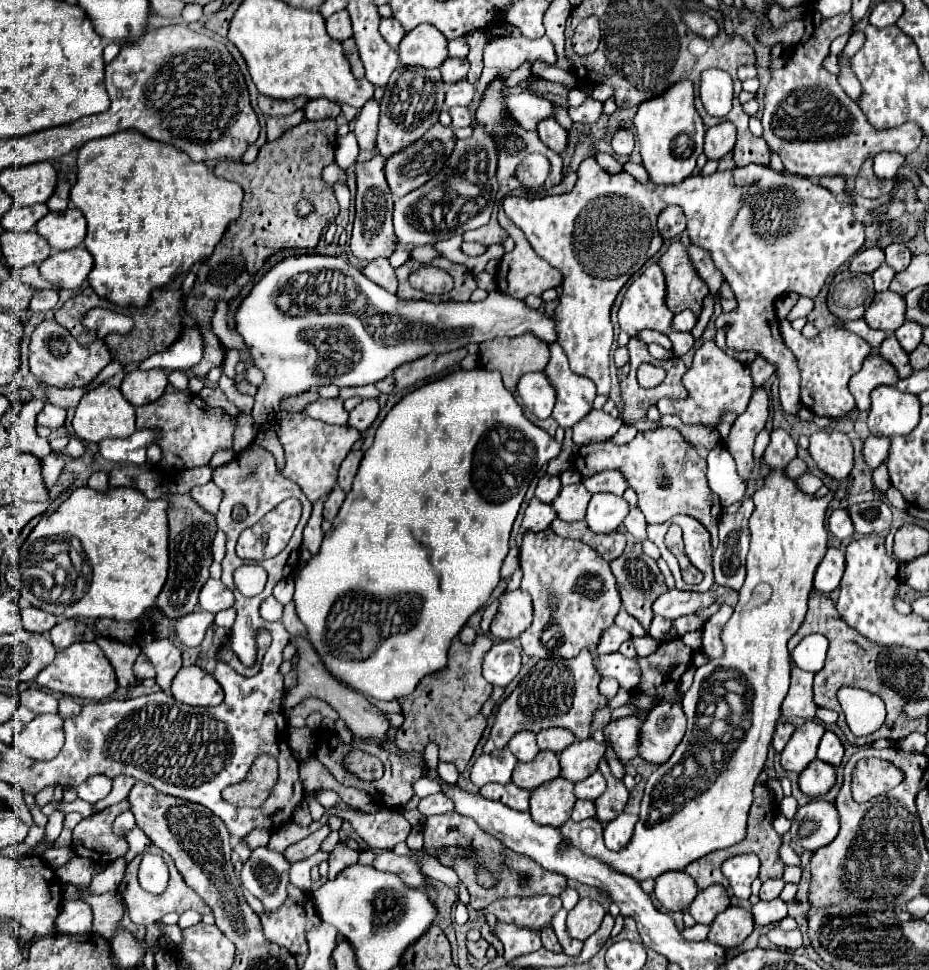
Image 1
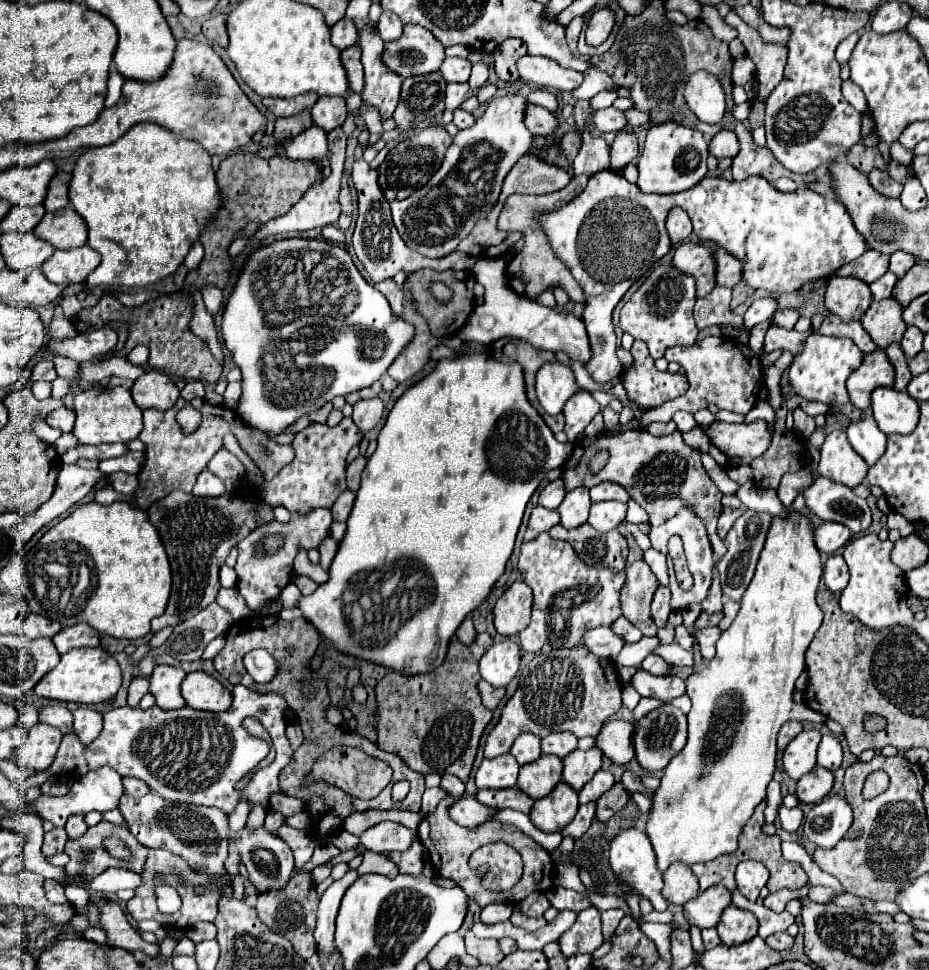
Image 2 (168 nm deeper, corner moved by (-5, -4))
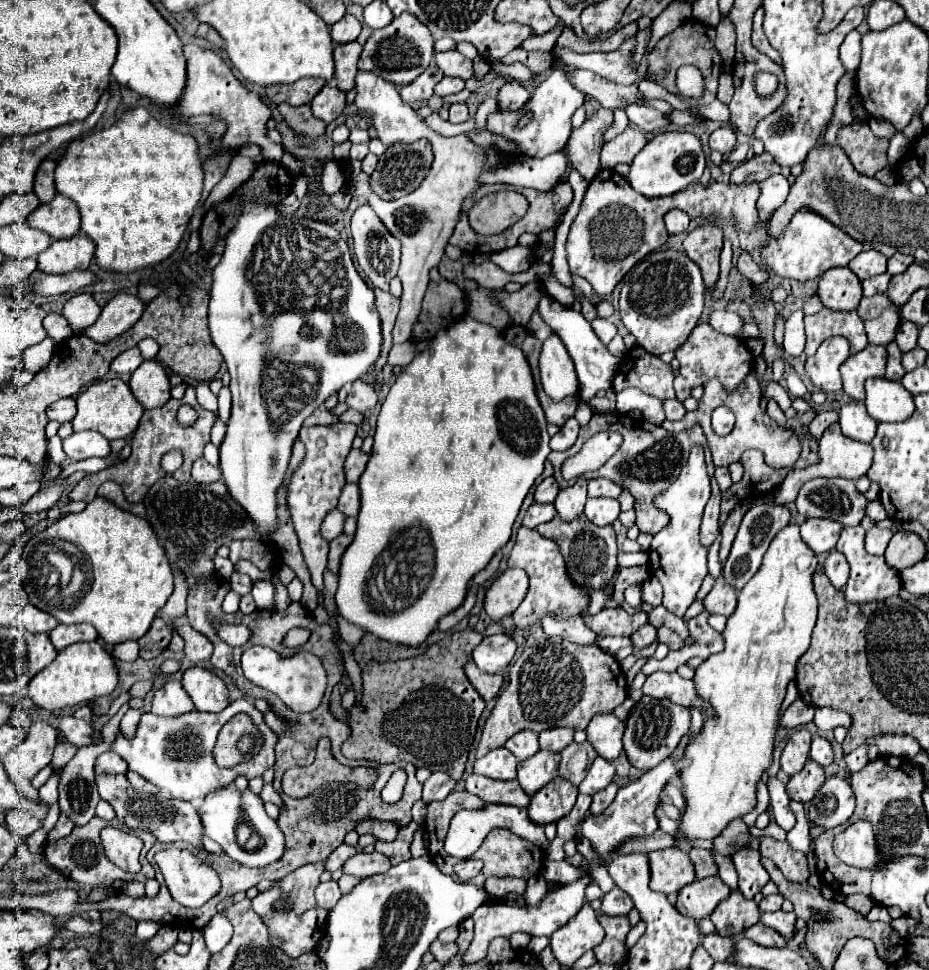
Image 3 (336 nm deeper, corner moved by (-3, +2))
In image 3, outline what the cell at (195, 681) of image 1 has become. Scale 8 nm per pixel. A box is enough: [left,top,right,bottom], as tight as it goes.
[182,668,228,712]

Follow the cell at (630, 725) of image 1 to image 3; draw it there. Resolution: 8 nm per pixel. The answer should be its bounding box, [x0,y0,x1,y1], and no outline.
[586,714,624,760]

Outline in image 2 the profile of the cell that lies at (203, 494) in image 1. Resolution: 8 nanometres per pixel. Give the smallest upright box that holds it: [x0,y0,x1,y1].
[192,470,226,496]

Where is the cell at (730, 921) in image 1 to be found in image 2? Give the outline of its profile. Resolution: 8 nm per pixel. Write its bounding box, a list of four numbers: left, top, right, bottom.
[716,904,758,946]

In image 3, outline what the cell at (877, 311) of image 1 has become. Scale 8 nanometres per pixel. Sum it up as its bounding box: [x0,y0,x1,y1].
[858,294,900,346]

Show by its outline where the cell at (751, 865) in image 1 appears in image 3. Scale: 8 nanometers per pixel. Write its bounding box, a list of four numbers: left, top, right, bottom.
[734,848,770,898]

